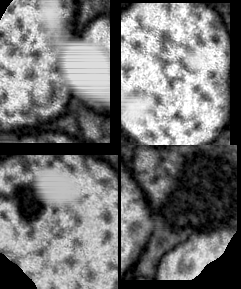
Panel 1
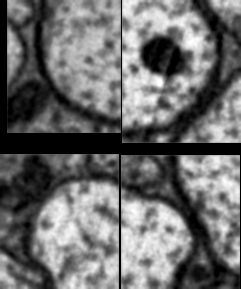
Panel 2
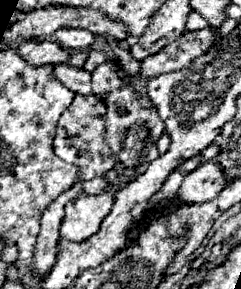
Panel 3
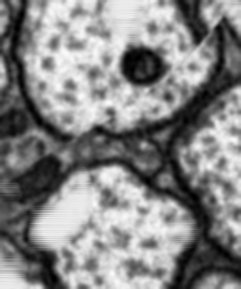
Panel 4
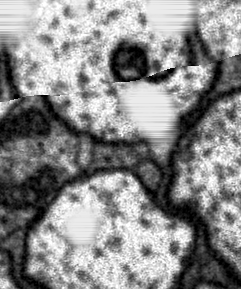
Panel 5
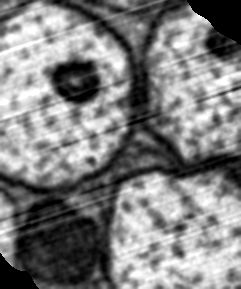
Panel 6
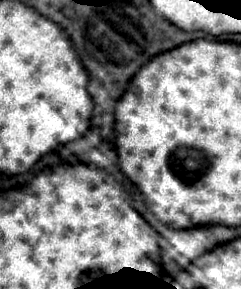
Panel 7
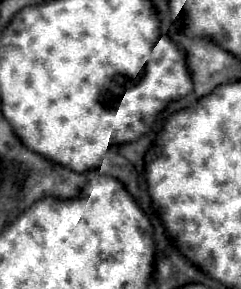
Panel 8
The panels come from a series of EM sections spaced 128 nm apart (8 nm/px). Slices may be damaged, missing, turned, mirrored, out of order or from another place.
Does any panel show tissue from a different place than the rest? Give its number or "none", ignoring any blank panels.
3

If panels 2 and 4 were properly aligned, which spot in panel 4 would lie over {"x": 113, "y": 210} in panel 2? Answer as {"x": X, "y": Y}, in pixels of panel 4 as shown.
{"x": 123, "y": 193}

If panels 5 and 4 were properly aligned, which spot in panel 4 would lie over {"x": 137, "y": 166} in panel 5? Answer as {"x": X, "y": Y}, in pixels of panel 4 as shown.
{"x": 131, "y": 160}

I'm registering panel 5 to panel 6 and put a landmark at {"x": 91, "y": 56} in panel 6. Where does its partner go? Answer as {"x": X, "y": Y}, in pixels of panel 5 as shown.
{"x": 152, "y": 65}

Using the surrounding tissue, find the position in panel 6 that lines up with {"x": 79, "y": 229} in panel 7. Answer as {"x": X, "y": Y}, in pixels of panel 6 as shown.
{"x": 203, "y": 99}

